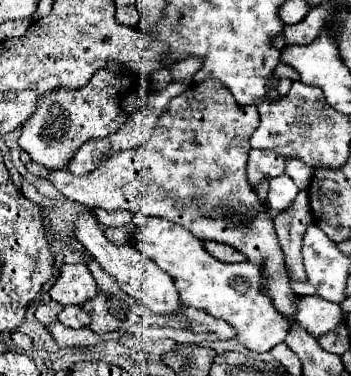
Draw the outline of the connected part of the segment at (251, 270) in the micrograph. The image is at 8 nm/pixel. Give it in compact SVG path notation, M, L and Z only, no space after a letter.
M144 216L142 222L136 224L134 248L170 274L180 292L182 304L202 308L210 312L210 316L226 320L238 332L240 344L248 350L268 352L278 342L284 342L288 322L260 290L260 270L252 262L246 260L240 264L224 264L212 258L204 244L188 230L156 216Z

